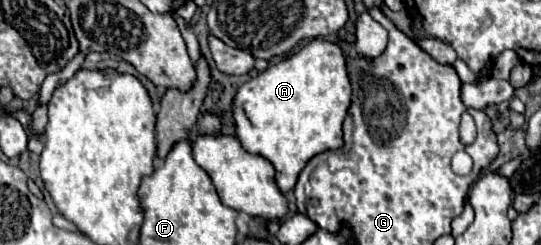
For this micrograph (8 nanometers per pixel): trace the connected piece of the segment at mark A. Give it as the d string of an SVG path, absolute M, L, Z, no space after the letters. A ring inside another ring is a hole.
M316 38L238 88L232 100L236 136L244 150L270 160L280 192L288 194L312 156L344 146L342 122L350 96L352 88L342 50L328 40Z

